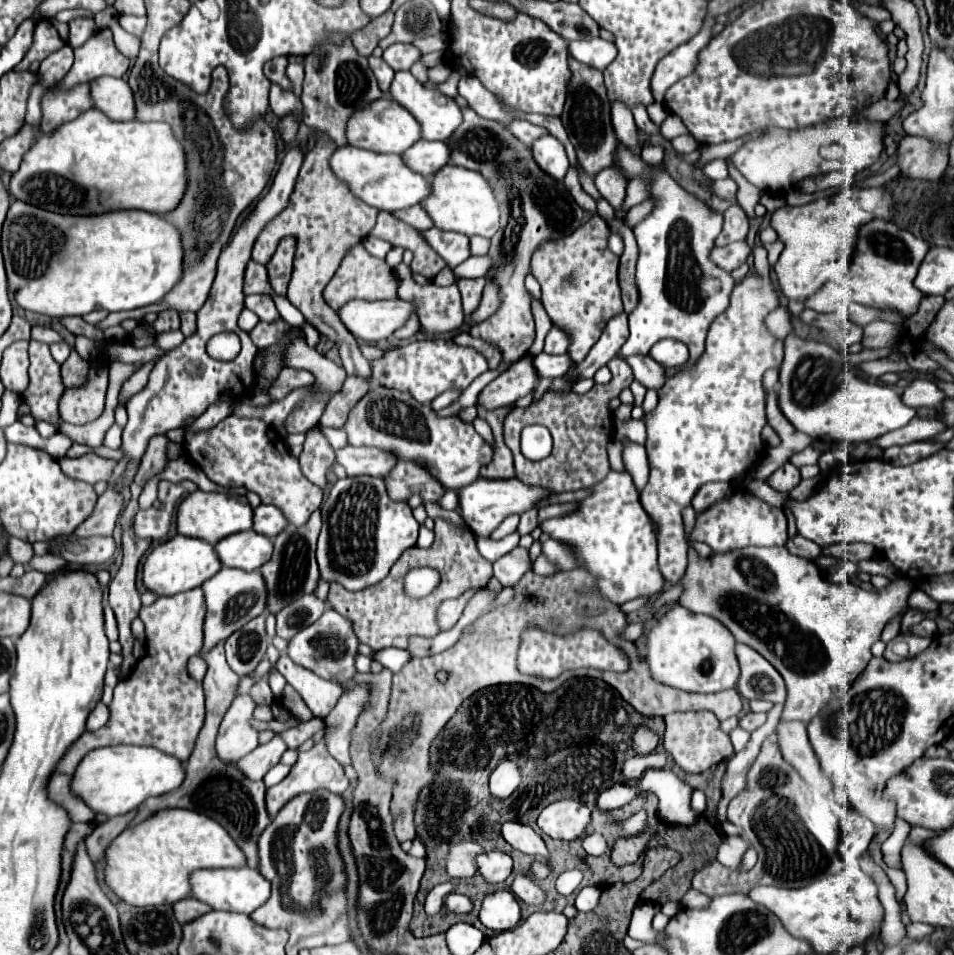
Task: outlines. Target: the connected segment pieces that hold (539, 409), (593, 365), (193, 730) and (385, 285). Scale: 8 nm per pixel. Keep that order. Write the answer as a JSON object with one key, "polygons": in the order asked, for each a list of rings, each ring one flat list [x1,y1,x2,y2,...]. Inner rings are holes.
{"polygons":[[[612,359,608,363,608,369,612,371,612,381,608,385,594,385,588,393,578,395,572,391,564,393,554,393,546,391,538,401,534,401,530,407,520,409,514,407,506,419,504,419,504,443,510,447,514,458,515,477,527,485,536,485,552,493,562,493,562,491,578,491,578,489,588,489,602,481,608,471,608,455,606,455,606,443,614,435,614,417,610,411,610,401,620,395,622,389,630,387,634,381,632,369,624,359],[526,425,544,425,552,433,554,439,554,449,552,453,542,459,542,461,530,461,520,453,520,431]],[[622,313,608,321,598,343,590,349,586,359,578,363,578,375,594,377,594,373,618,353,618,349,624,345,626,339,628,339,628,315]],[[200,587,174,597,158,597,150,607,140,609,140,619,146,625,146,657,138,661,132,675,118,681,114,687,114,697,108,705,110,721,102,729,86,731,78,737,48,779,48,799,66,809,72,823,94,821,94,811,70,793,72,773,88,751,106,745,150,745,166,751,182,763,190,757,204,723,204,691,202,685,188,675,186,663,202,649,204,617,206,601]],[[358,243,340,263,336,275,332,277,332,281,326,285,324,289,324,299,326,303,338,311,338,307,342,307,342,303,350,301,350,299,366,299,366,301,378,301,378,299,398,299,398,279,394,275,394,271,388,267,388,263,384,259,372,257,362,243]]]}

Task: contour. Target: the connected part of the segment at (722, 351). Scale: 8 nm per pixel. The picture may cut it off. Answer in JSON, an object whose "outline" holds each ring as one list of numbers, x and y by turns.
{"outline":[[754,247,754,267,758,277,744,277,738,281,732,289,728,309,720,313,710,325,702,359,678,371,674,377,668,377,664,387,658,391,658,407,648,417,644,417,648,429,646,451,650,461,650,481,640,493,640,501,660,527,658,565,664,579,672,585,684,577,688,565,688,541,682,525,682,509,690,505,700,485,710,481,732,481,740,473,752,469,764,449,760,437,760,431,766,425,766,393,762,387,762,375,768,369,780,367,784,357,784,341,776,339,764,325,766,315,780,305,778,293,770,279,770,265,764,247]]}

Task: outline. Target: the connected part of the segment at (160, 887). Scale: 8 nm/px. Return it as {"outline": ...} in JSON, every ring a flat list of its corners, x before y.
{"outline":[[164,809,128,827,106,847,104,881,128,905,146,907,176,903,190,897,190,873,212,867,242,867,246,859,238,845,214,819,184,809]]}

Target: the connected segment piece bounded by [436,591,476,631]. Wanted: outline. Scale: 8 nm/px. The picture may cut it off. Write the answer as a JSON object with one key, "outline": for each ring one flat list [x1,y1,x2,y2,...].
{"outline":[[466,591,466,593,464,593,462,597,458,597,458,599,442,601,442,603,440,603,440,607,438,607,438,611,436,611,436,621,438,621,438,625,442,627,440,631,448,631,448,629,452,629,452,627,456,625,456,621,460,619,466,603,470,601,470,597,472,597,474,593,476,593,476,591]]}

